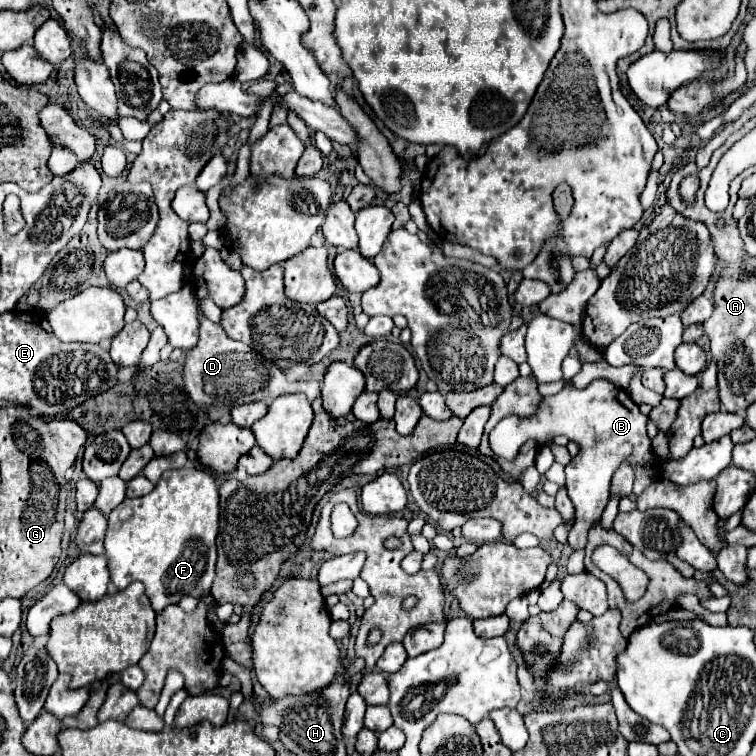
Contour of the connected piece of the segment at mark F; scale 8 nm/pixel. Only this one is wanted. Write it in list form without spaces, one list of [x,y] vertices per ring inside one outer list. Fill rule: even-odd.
[[[175,469],[165,471],[161,481],[145,497],[125,499],[113,513],[109,513],[109,527],[105,535],[105,557],[109,563],[111,581],[117,589],[125,589],[131,581],[141,581],[155,611],[179,603],[181,597],[203,599],[211,593],[215,579],[215,539],[219,531],[219,489],[213,473],[207,469]]]

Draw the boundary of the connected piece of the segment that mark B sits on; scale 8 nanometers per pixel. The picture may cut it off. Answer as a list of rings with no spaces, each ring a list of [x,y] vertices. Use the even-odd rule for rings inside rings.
[[[595,379],[585,389],[577,389],[571,381],[565,381],[557,395],[541,399],[541,409],[531,417],[511,415],[499,421],[489,435],[489,443],[493,453],[503,459],[513,459],[529,439],[541,445],[557,435],[565,435],[581,445],[581,451],[565,466],[565,489],[575,505],[575,523],[569,531],[569,547],[583,549],[589,533],[585,527],[591,527],[603,513],[610,499],[611,478],[623,459],[631,459],[635,463],[635,495],[653,483],[653,477],[659,477],[659,471],[655,471],[653,465],[653,449],[645,425],[647,415],[639,411],[633,399],[623,399],[621,403],[621,389],[613,383]]]

